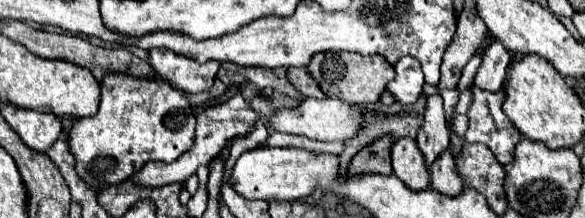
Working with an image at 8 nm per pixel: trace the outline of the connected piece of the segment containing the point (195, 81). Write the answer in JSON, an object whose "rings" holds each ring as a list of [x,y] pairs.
{"rings":[[[151,49],[149,63],[157,71],[157,75],[169,81],[175,89],[187,93],[199,93],[213,85],[213,79],[221,67],[219,61],[197,63],[189,57],[181,57],[169,49]]]}

